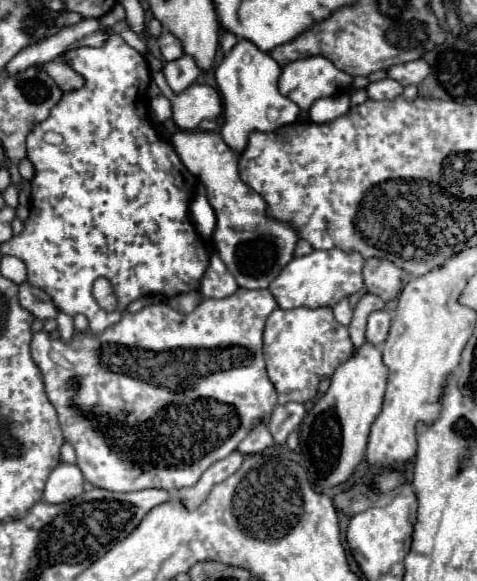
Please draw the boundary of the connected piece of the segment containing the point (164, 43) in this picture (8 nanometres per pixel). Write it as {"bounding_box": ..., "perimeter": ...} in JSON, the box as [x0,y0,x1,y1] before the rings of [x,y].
{"bounding_box":[156,31,184,61],"perimeter":[[[164,31],[164,33],[160,33],[160,37],[158,37],[156,41],[158,41],[160,53],[162,53],[162,57],[164,57],[166,61],[174,61],[174,59],[178,59],[178,57],[184,55],[180,41],[178,41],[172,33]]]}

